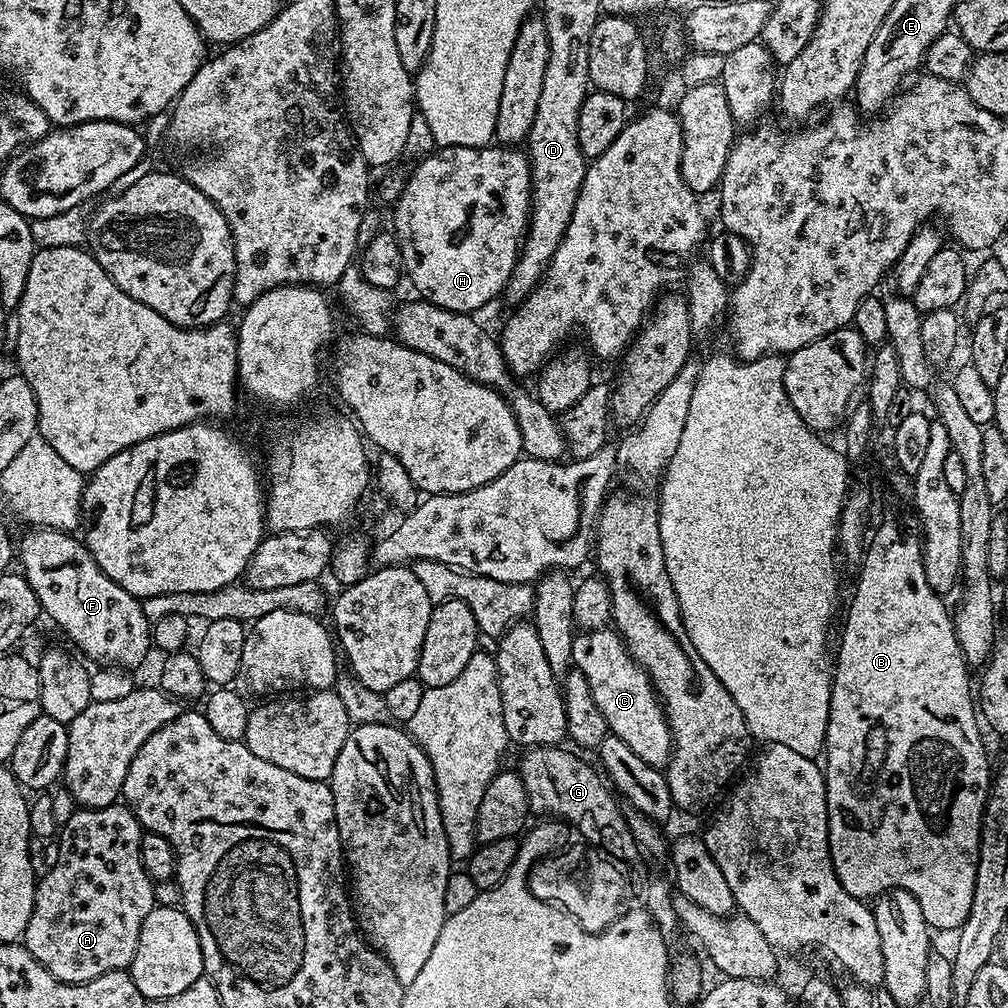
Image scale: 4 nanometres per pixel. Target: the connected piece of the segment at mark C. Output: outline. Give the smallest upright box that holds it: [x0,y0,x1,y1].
[572,626,672,769]

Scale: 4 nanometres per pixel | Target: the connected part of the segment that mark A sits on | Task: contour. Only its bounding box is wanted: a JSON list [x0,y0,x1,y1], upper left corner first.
[22,802,156,984]

